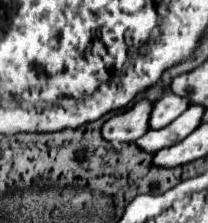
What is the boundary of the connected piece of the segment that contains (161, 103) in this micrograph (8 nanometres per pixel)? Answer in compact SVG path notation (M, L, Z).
M167 93L159 101L153 103L153 111L149 115L149 129L161 129L169 125L175 117L179 117L189 107L189 101L183 97L177 97L173 93Z

